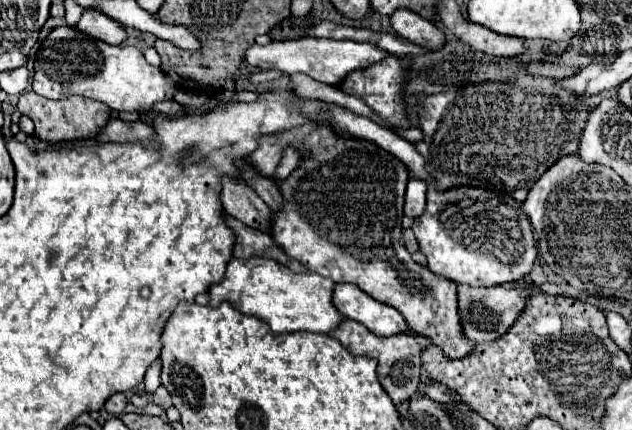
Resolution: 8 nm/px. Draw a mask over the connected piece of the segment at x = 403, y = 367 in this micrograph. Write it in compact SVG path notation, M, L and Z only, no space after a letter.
M345 319L337 329L329 333L331 337L339 339L341 345L351 353L351 355L365 355L365 357L375 357L379 361L377 365L377 375L381 387L387 391L387 395L393 399L395 405L401 405L403 401L411 399L411 395L419 389L419 373L421 373L421 345L411 333L401 333L395 337L377 337L373 335L365 325L357 321Z

